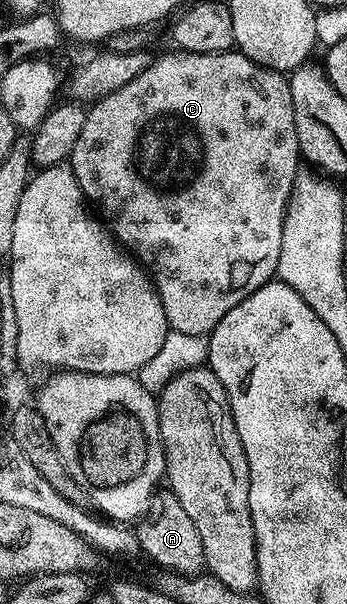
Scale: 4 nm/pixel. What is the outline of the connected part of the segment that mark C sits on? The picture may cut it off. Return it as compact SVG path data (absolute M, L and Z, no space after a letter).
M239 50L212 54L173 51L159 60L158 57L153 59L144 74L132 78L128 86L120 86L116 94L108 94L103 100L93 101L89 105L84 118L84 130L80 130L80 138L76 138L74 153L70 155L68 163L80 182L83 197L93 207L94 204L98 207L97 215L104 221L114 239L148 273L164 306L167 325L181 334L205 337L214 331L220 318L224 318L224 314L228 314L232 306L240 306L240 302L244 302L248 294L260 290L260 286L275 279L286 204L290 201L294 181L300 175L300 153L292 110L292 90L289 79L283 73L258 65Z

